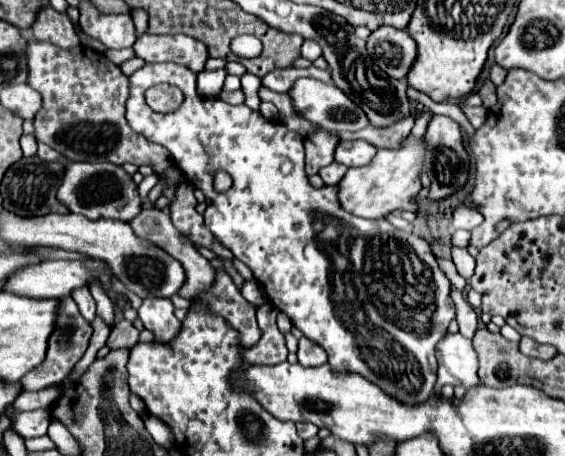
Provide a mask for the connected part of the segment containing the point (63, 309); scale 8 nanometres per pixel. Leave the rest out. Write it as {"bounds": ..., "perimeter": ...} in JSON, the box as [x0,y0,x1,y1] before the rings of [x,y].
{"bounds":[20,297,92,391],"perimeter":[[[72,297],[58,299],[58,317],[56,317],[54,333],[50,335],[50,341],[48,341],[46,359],[42,365],[38,365],[38,369],[34,369],[34,373],[26,373],[26,377],[22,377],[22,381],[20,381],[22,391],[40,391],[40,389],[46,389],[54,383],[60,383],[64,377],[68,377],[72,367],[78,363],[78,359],[88,349],[90,337],[92,337],[92,325],[78,313],[74,299]]]}

